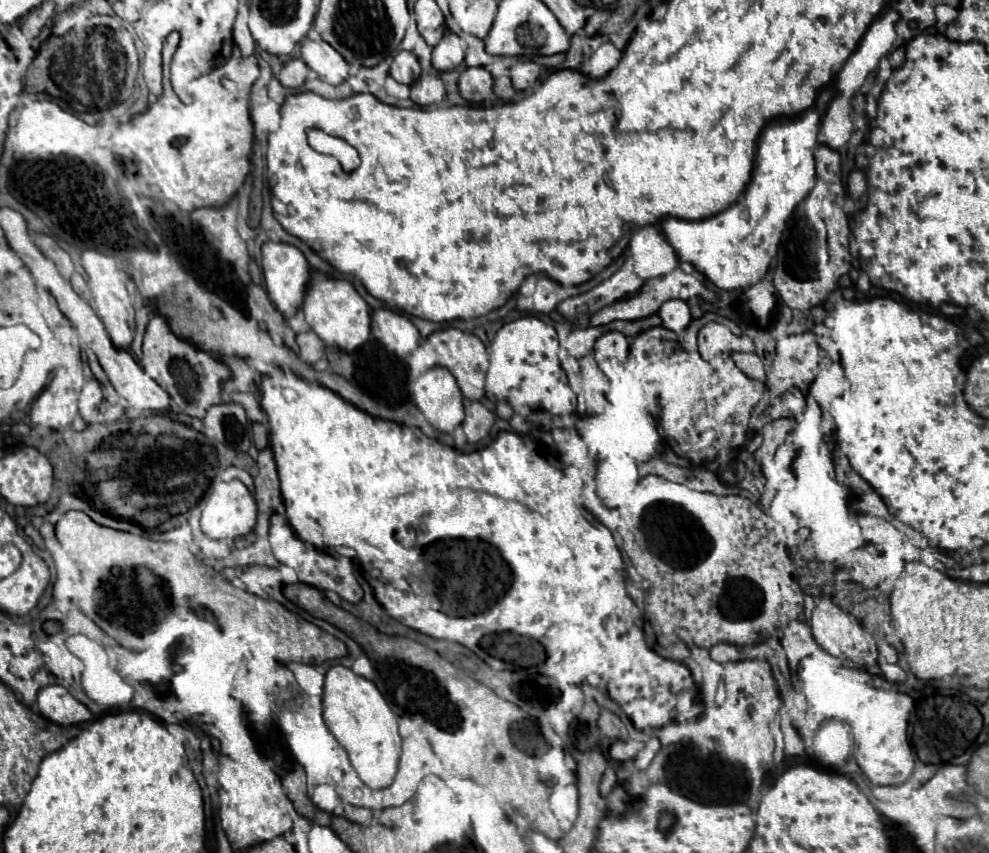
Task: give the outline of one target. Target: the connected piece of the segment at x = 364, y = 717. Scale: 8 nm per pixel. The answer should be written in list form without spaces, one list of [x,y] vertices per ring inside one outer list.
[[[334,666],[326,674],[322,702],[324,722],[346,750],[350,764],[354,766],[360,780],[372,790],[390,786],[396,776],[402,752],[402,738],[398,734],[398,718],[386,704],[380,690],[374,686],[374,682],[356,676],[344,666]]]

